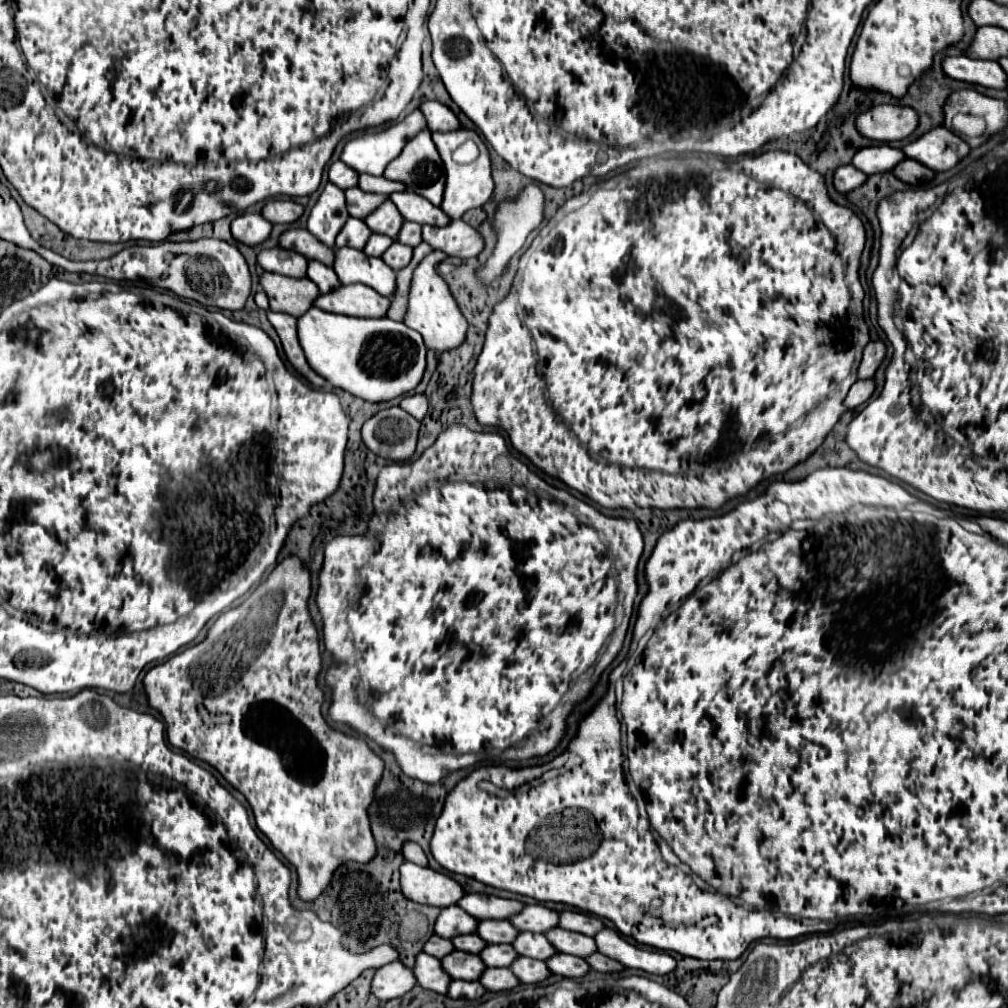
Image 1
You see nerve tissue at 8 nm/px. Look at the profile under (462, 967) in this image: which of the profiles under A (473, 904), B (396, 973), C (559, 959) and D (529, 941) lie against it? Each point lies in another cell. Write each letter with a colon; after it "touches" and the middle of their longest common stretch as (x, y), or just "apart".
A: apart
B: apart
C: apart
D: apart

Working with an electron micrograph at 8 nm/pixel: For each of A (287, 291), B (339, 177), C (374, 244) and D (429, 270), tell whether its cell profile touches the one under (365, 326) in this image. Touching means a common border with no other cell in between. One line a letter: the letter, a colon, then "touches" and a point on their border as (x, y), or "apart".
A: touches (305, 311)
B: apart
C: apart
D: touches (417, 332)

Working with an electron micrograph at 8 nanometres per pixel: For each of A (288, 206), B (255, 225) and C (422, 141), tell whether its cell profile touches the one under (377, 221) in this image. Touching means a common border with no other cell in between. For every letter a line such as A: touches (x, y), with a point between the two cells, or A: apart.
A: apart
B: apart
C: apart

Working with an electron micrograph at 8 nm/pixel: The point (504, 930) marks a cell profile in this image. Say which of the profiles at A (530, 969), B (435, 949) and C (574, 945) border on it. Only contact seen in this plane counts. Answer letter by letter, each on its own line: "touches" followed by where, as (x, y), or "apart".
A: apart
B: apart
C: apart

